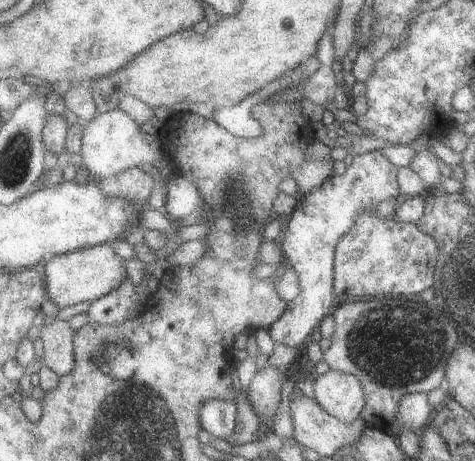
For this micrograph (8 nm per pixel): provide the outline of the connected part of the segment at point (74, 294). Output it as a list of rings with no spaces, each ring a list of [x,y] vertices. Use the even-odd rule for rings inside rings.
[[[109,242],[58,254],[46,260],[44,268],[50,298],[58,308],[75,306],[88,299],[98,301],[100,296],[117,288],[123,277],[127,277],[123,259],[113,251]]]

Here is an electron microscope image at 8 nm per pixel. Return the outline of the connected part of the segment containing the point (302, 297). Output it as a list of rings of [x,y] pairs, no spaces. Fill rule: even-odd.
[[[377,149],[355,155],[340,174],[326,178],[320,186],[295,201],[285,229],[278,238],[282,256],[297,273],[299,294],[285,303],[284,311],[266,331],[272,342],[285,346],[305,345],[311,330],[331,313],[337,300],[332,289],[332,268],[336,240],[352,225],[354,214],[361,208],[376,206],[388,198],[400,200],[396,166]]]

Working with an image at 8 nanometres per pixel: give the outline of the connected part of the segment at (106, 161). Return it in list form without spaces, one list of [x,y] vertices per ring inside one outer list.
[[[115,108],[113,111],[97,112],[91,121],[82,124],[79,168],[87,169],[87,177],[93,180],[108,179],[131,167],[143,163],[154,164],[162,158],[159,151],[149,147],[138,132],[139,125],[127,113]]]

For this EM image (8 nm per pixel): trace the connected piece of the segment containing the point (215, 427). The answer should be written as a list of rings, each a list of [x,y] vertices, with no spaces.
[[[205,399],[199,410],[200,428],[211,436],[226,439],[235,425],[235,402],[225,399]]]

